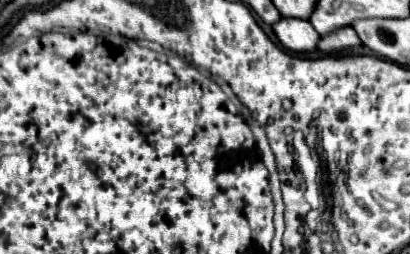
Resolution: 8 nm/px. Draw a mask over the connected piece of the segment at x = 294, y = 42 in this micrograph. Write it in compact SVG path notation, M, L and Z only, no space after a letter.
M282 18L274 24L274 32L280 44L292 52L314 52L320 42L320 34L308 24L308 20Z

